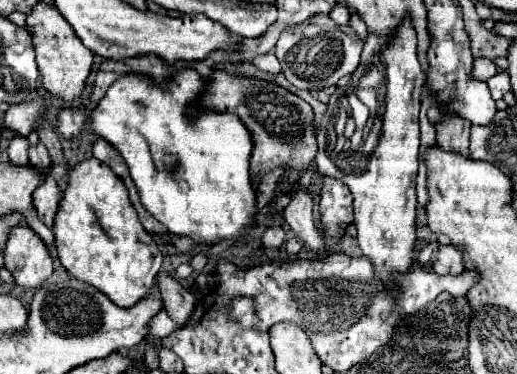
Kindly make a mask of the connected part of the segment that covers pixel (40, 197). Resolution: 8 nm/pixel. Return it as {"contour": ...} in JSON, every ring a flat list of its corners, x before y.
{"contour":[[46,178,36,190,34,190,34,206,38,210,38,218,52,228,54,224,54,214,58,210,58,202,60,202,60,188,56,184,54,178]]}

